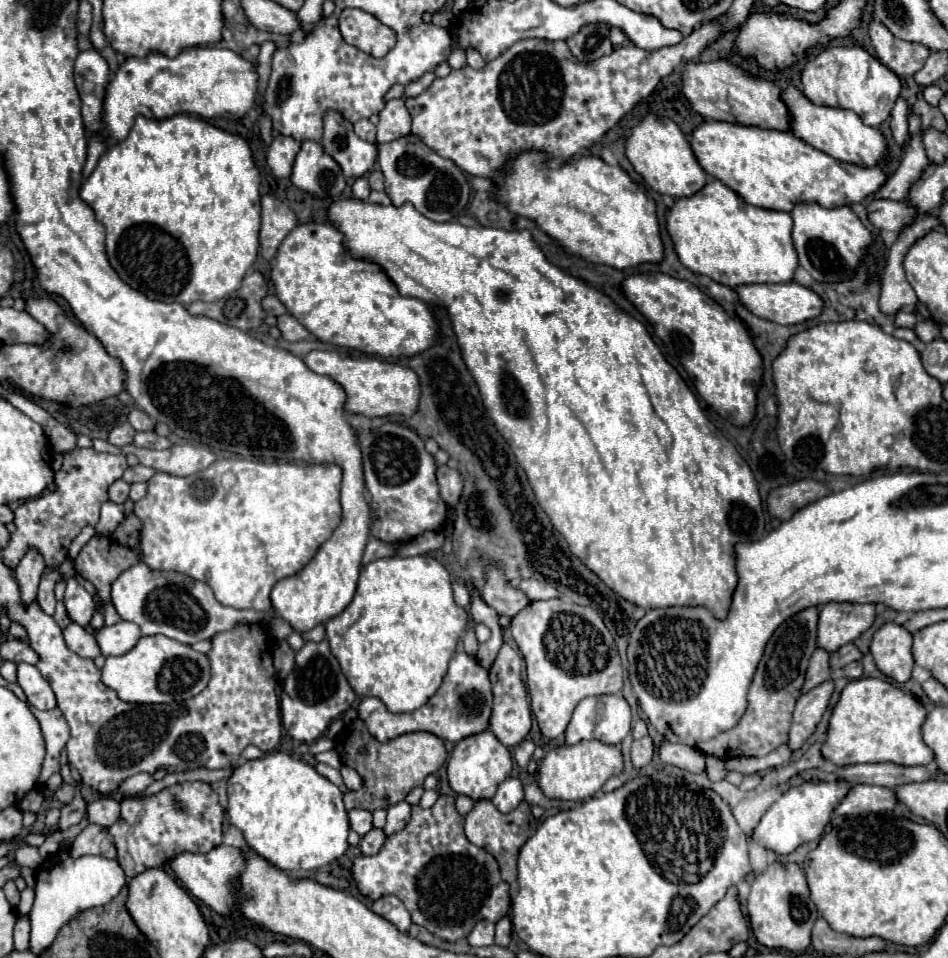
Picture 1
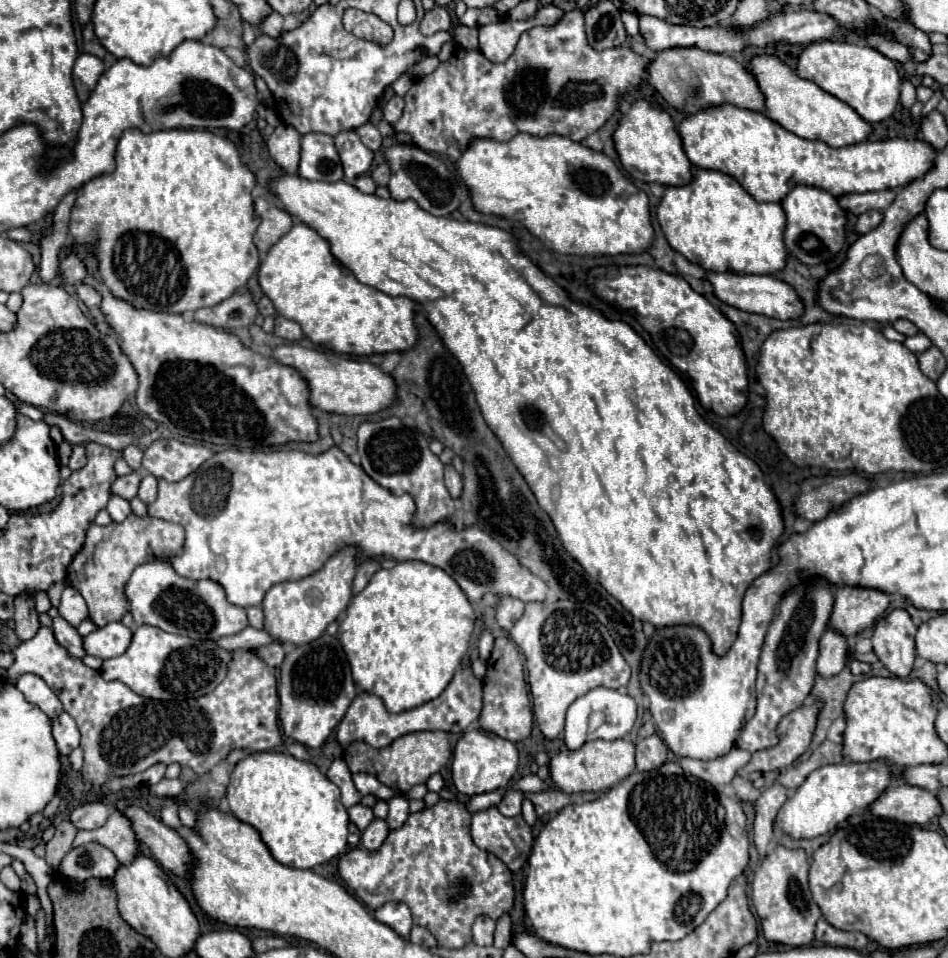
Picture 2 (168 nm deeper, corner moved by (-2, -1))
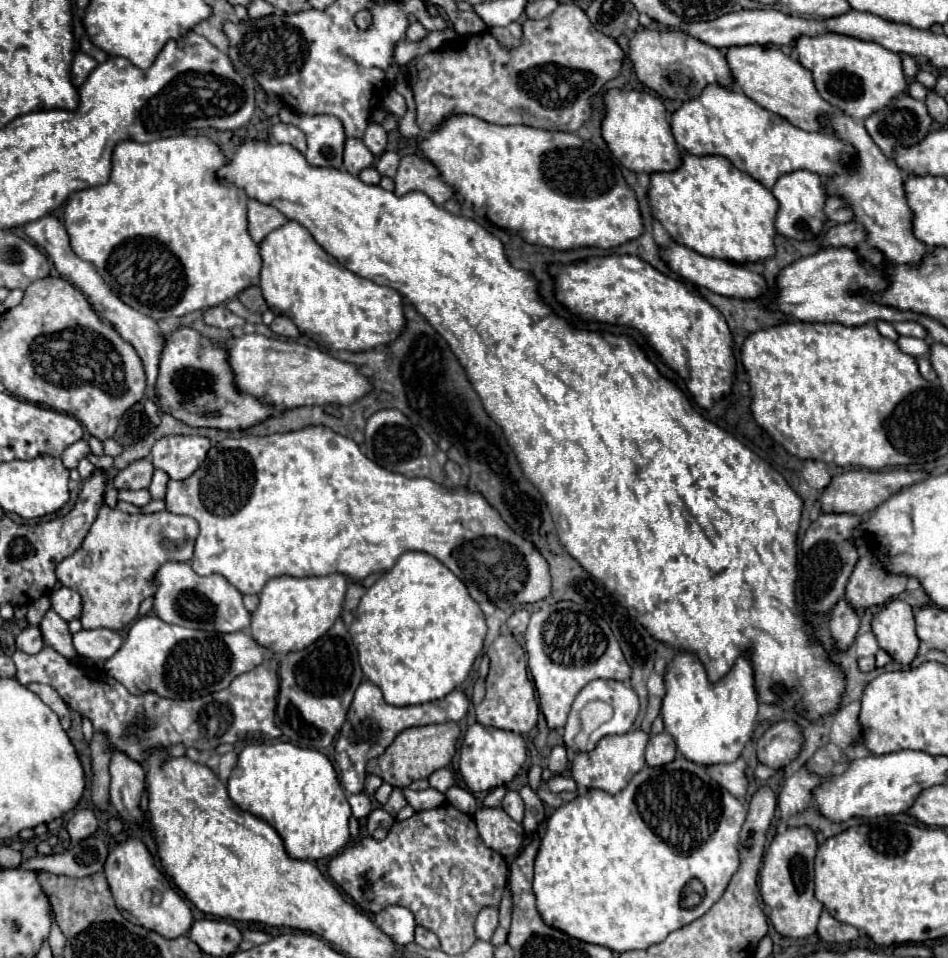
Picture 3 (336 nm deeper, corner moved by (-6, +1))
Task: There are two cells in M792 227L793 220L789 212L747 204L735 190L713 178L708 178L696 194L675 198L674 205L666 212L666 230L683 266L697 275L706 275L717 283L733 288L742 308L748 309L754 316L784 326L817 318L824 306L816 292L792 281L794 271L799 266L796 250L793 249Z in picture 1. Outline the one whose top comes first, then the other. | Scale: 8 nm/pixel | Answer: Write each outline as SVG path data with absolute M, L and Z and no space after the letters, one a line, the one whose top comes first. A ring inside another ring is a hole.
M708 178L707 183L704 187L701 187L701 190L696 191L696 194L685 195L683 198L675 198L674 205L666 212L666 230L672 239L674 250L678 254L678 259L683 266L689 268L690 271L696 273L697 275L702 274L708 276L711 280L733 288L745 283L785 283L793 280L795 270L799 266L797 262L796 250L793 249L792 243L792 227L793 220L789 212L783 212L778 210L770 210L766 208L760 208L752 206L752 204L747 204L744 201L744 198L737 194L735 190L726 186L724 182L720 180Z
M790 281L785 283L745 283L733 287L738 295L742 308L748 309L749 313L754 314L763 320L773 323L791 326L817 318L822 313L824 306L822 299L818 297L809 287Z

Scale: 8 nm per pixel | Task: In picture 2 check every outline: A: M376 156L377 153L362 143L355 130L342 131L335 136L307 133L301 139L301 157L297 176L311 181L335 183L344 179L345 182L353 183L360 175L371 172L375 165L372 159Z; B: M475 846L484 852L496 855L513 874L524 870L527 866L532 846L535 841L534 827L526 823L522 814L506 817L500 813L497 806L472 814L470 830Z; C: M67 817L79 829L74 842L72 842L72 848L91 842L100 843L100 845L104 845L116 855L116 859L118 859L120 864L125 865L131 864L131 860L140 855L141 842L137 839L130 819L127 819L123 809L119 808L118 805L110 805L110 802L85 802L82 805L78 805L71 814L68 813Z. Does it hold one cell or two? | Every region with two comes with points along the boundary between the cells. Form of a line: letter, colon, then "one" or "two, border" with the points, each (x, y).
A: two, border (333, 136), (332, 139), (341, 162), (344, 178)
B: one
C: two, border (118, 808), (100, 826), (79, 830)

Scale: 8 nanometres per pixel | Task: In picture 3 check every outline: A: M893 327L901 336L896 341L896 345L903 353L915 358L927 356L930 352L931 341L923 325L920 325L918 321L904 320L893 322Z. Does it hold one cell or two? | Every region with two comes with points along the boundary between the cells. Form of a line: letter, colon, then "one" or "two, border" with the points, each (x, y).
A: two, border (901, 336), (909, 335), (929, 340)

